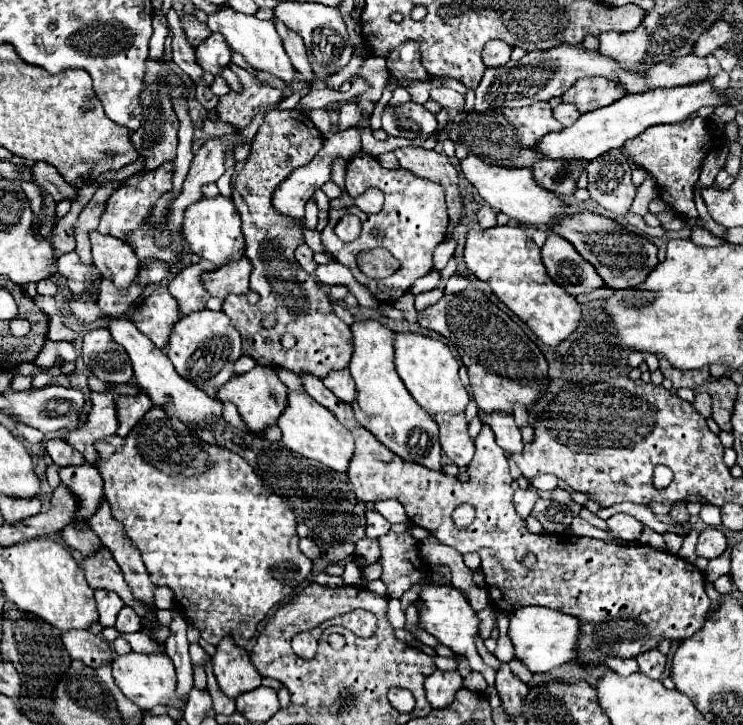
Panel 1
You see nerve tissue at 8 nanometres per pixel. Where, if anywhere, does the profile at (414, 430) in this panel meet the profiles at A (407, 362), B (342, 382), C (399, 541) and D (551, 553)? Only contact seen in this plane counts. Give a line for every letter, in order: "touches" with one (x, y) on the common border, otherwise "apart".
A: touches (403, 381)
B: touches (354, 382)
C: apart
D: touches (385, 445)

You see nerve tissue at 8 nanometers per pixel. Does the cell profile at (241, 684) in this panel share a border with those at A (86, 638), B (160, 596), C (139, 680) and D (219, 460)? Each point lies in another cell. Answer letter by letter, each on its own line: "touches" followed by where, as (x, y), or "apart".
A: apart
B: apart
C: apart
D: touches (233, 641)

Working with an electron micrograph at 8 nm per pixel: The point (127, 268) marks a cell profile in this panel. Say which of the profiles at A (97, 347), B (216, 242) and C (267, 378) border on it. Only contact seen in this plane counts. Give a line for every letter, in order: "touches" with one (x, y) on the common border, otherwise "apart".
A: apart
B: apart
C: apart

